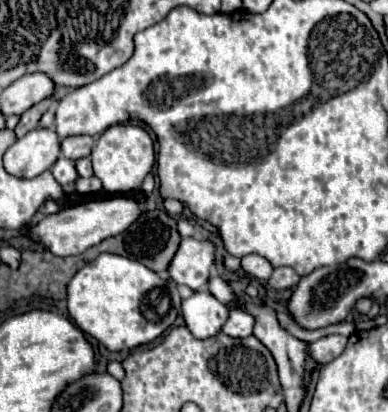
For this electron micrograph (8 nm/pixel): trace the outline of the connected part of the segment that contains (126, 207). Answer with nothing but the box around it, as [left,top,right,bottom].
[30,196,142,256]

